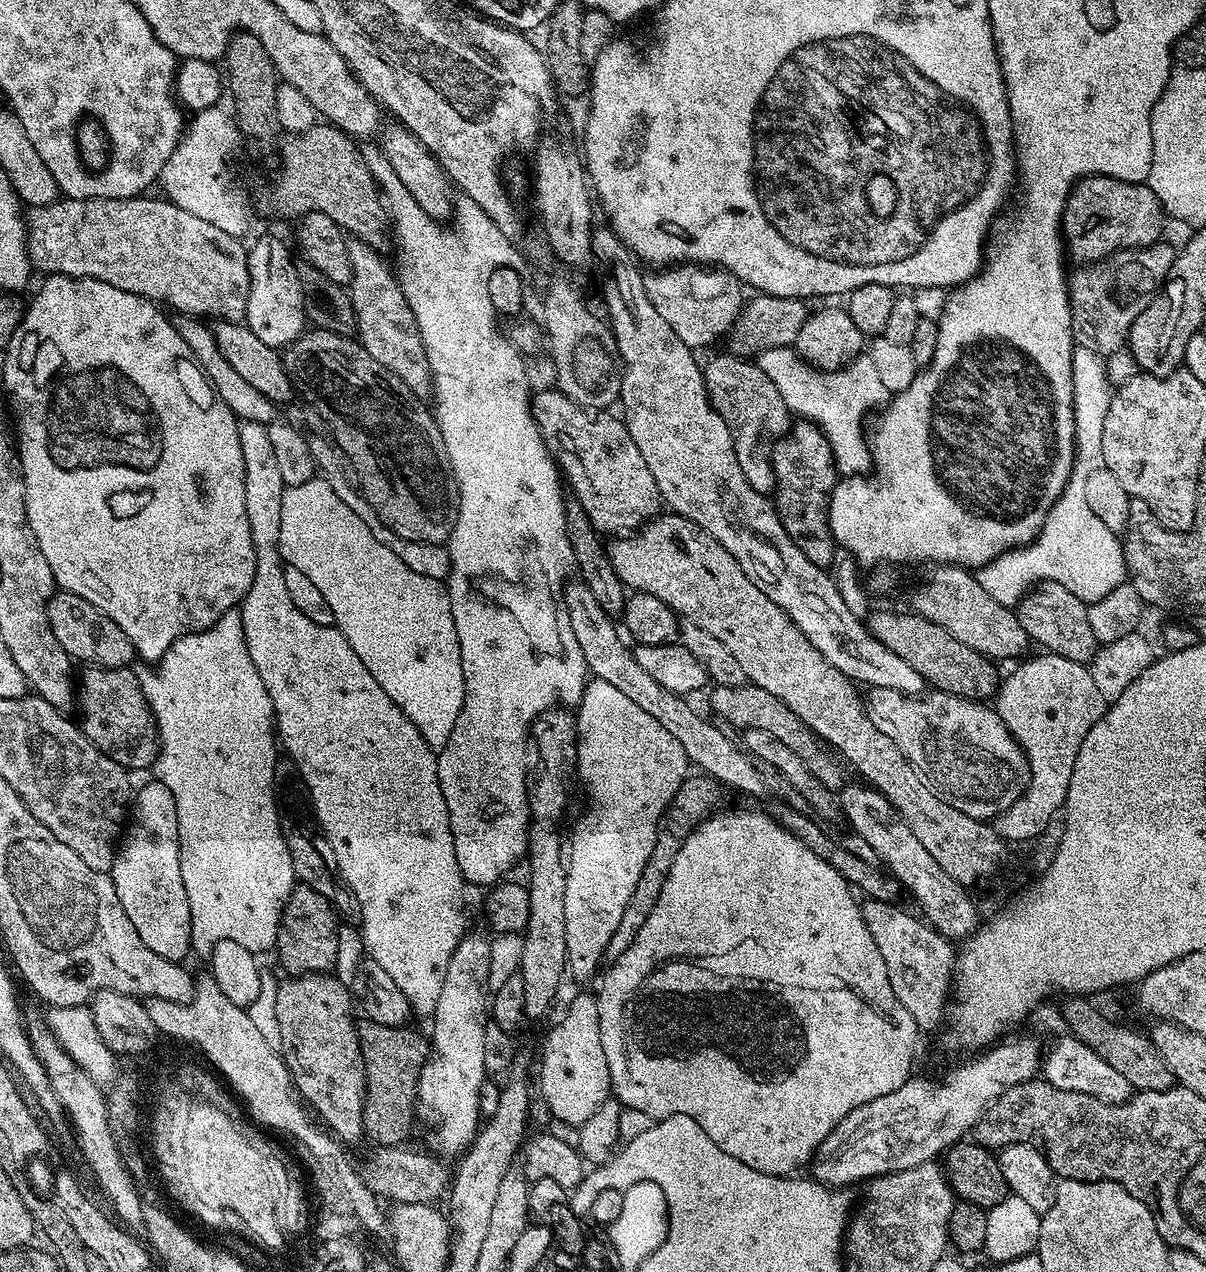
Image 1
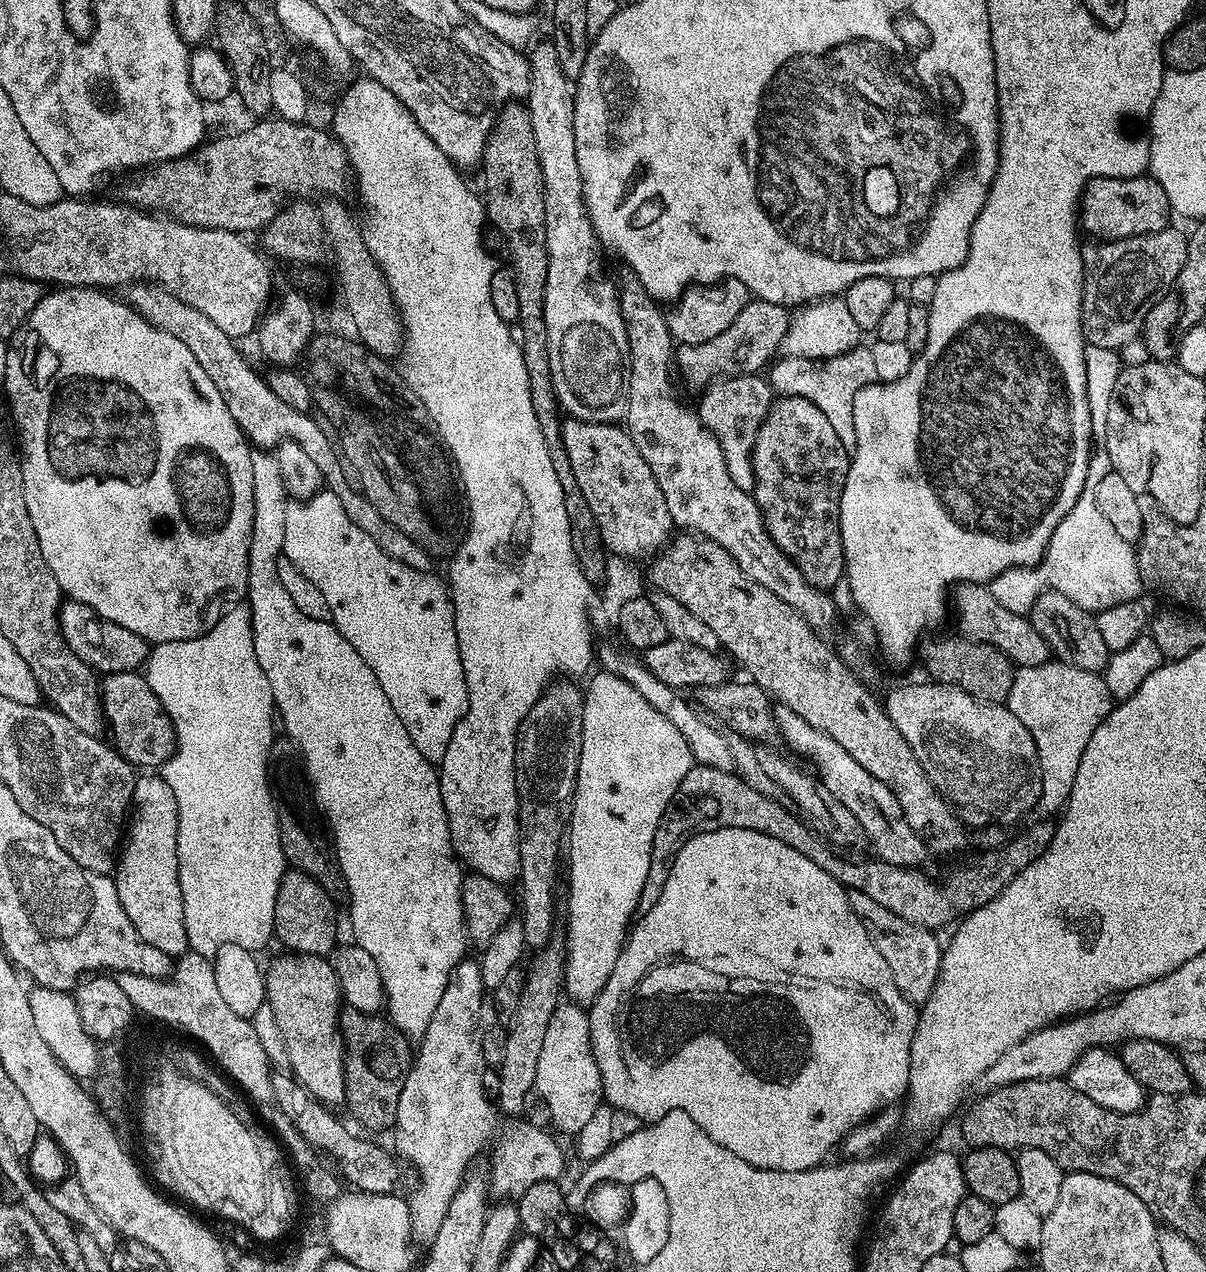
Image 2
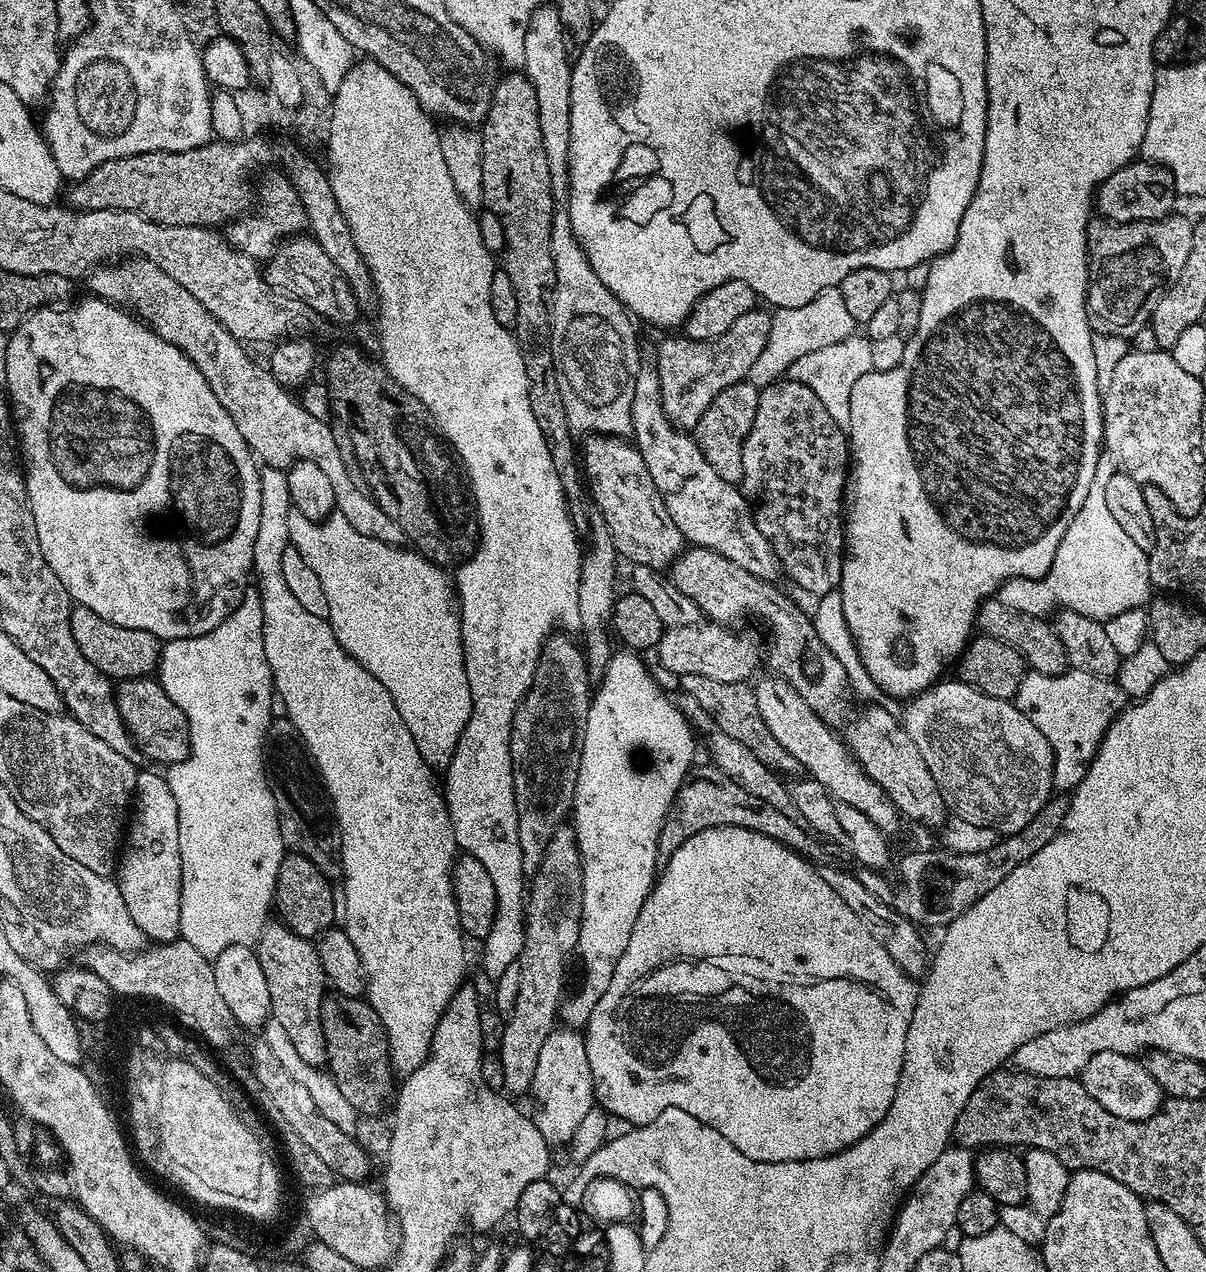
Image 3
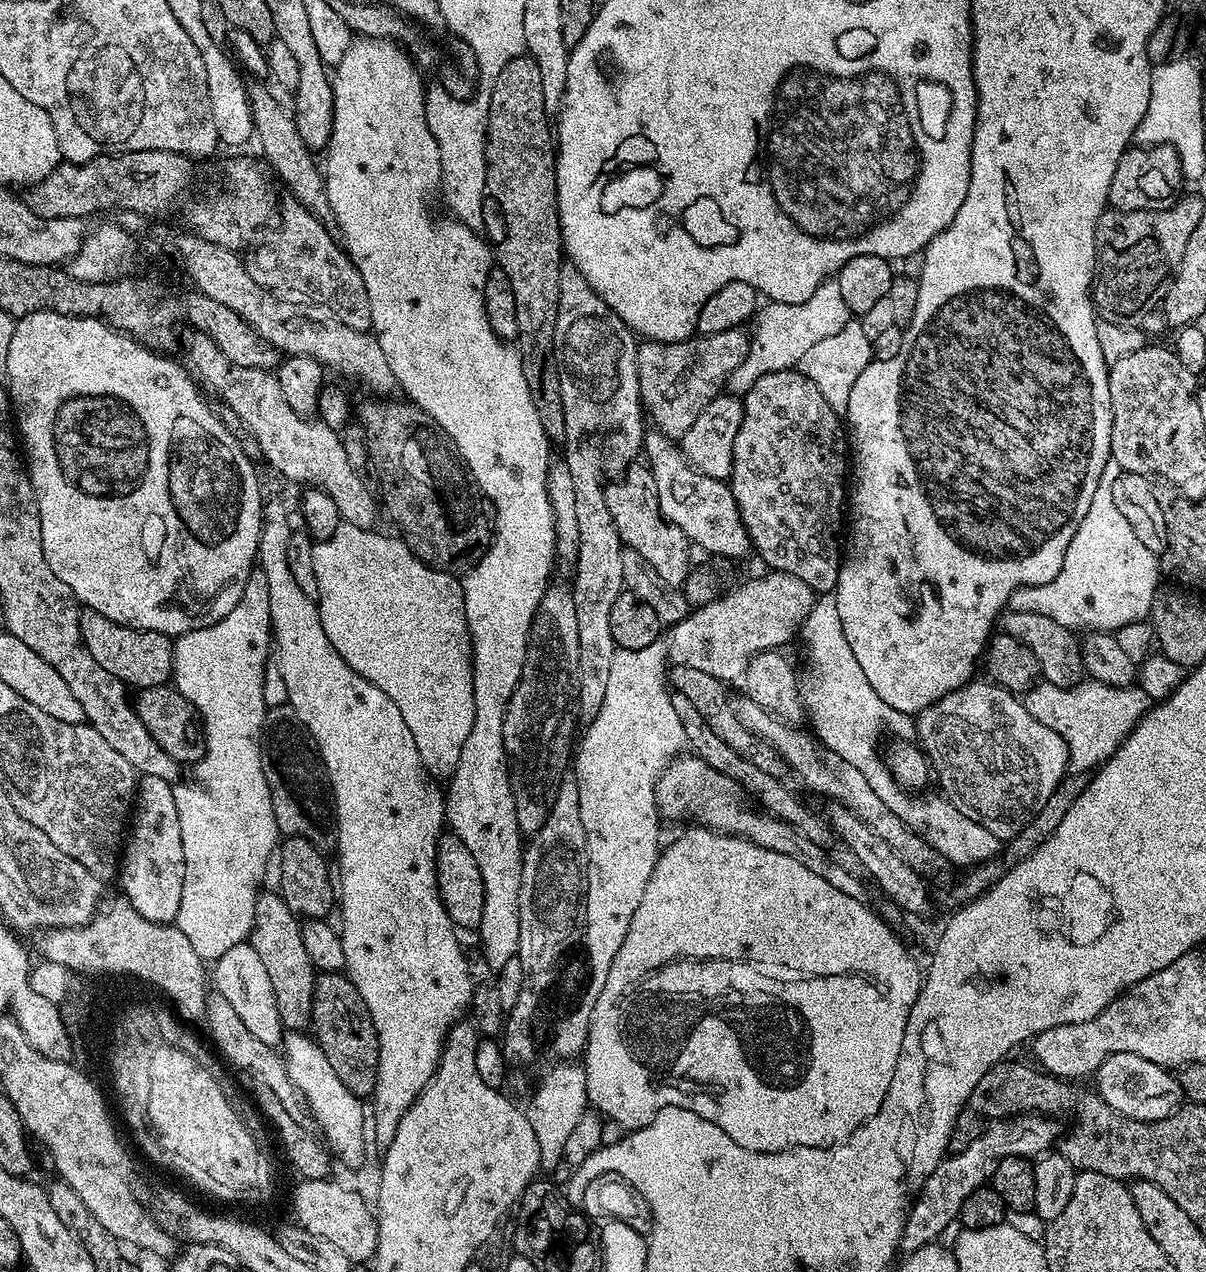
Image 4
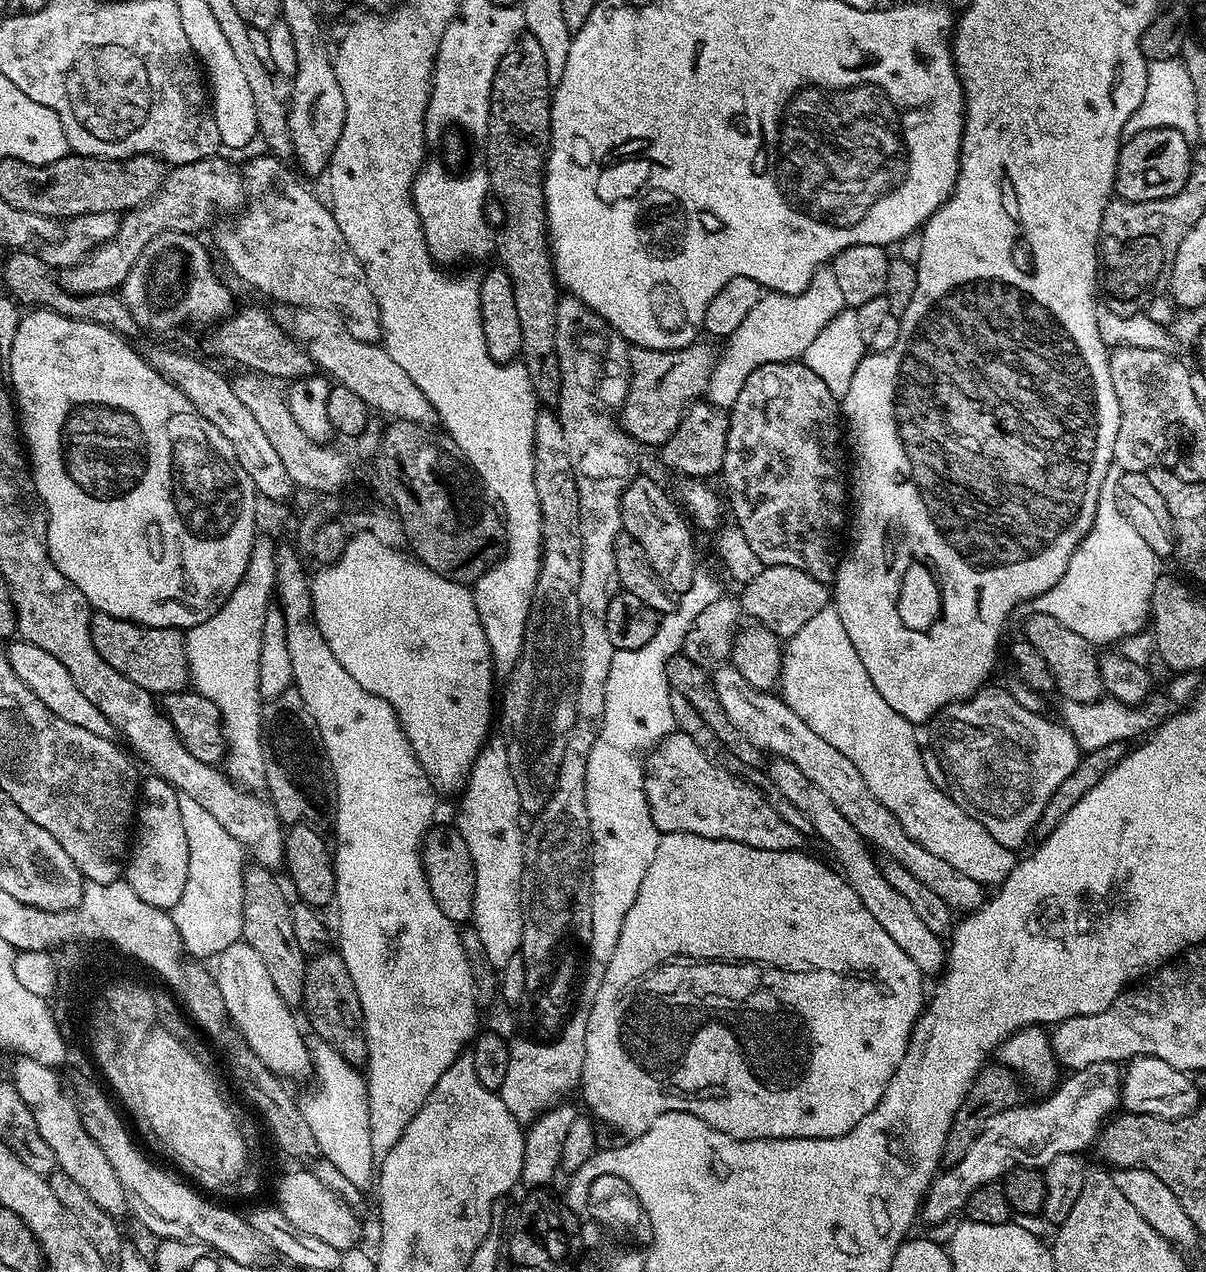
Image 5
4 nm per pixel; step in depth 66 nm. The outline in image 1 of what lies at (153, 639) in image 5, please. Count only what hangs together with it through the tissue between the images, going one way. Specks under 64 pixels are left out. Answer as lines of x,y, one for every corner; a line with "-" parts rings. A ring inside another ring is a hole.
57,590
48,599
48,625
58,638
58,646
66,650
73,661
84,666
95,666
98,668
126,668
137,659
134,646
130,638
106,614
102,614
86,598
78,598
78,594

